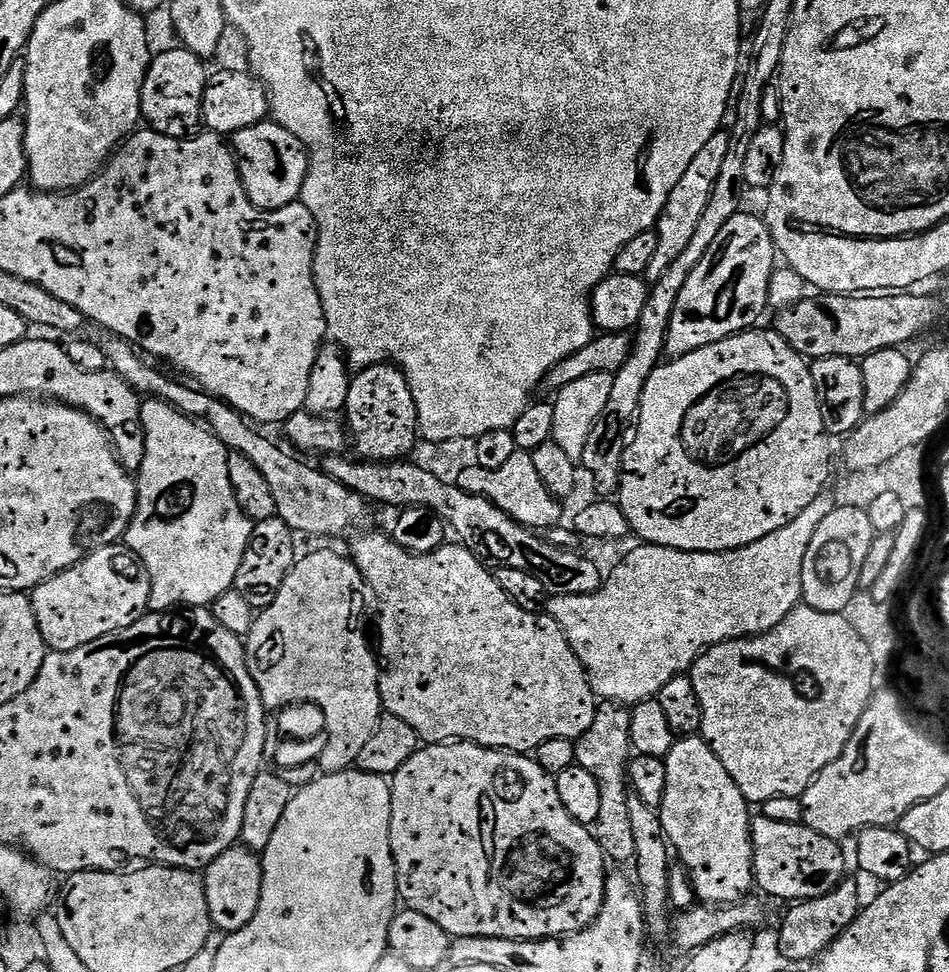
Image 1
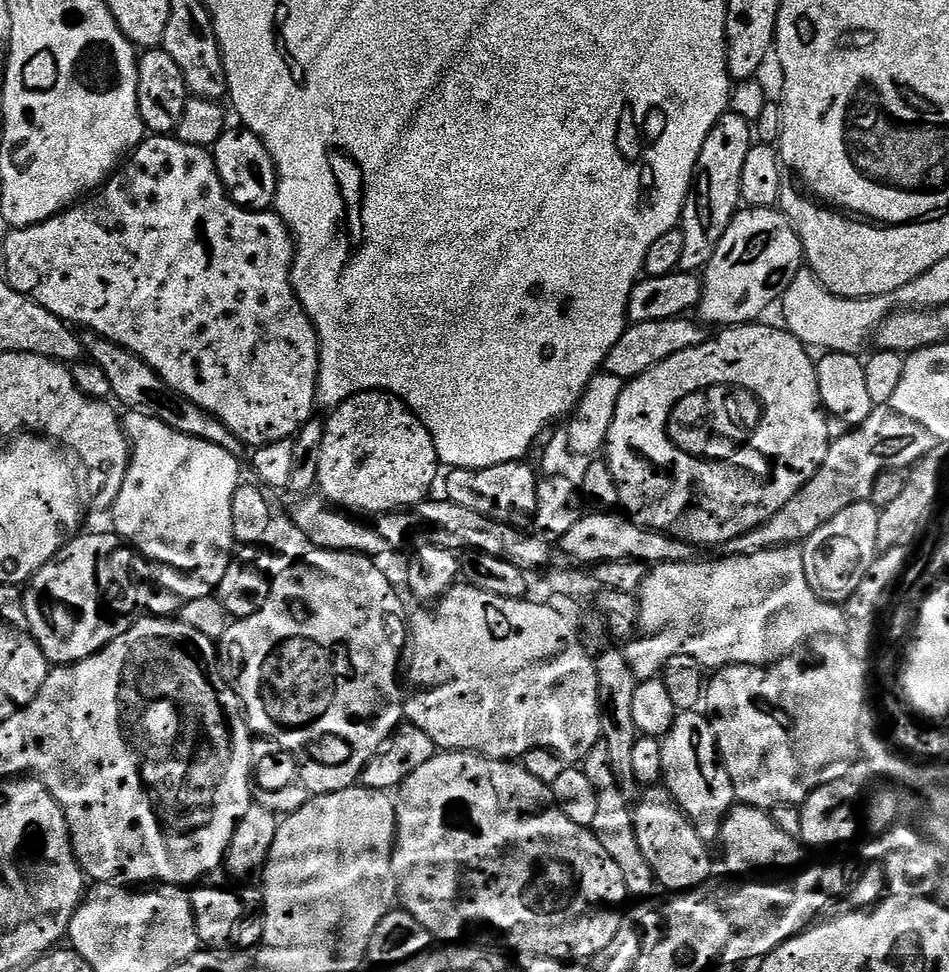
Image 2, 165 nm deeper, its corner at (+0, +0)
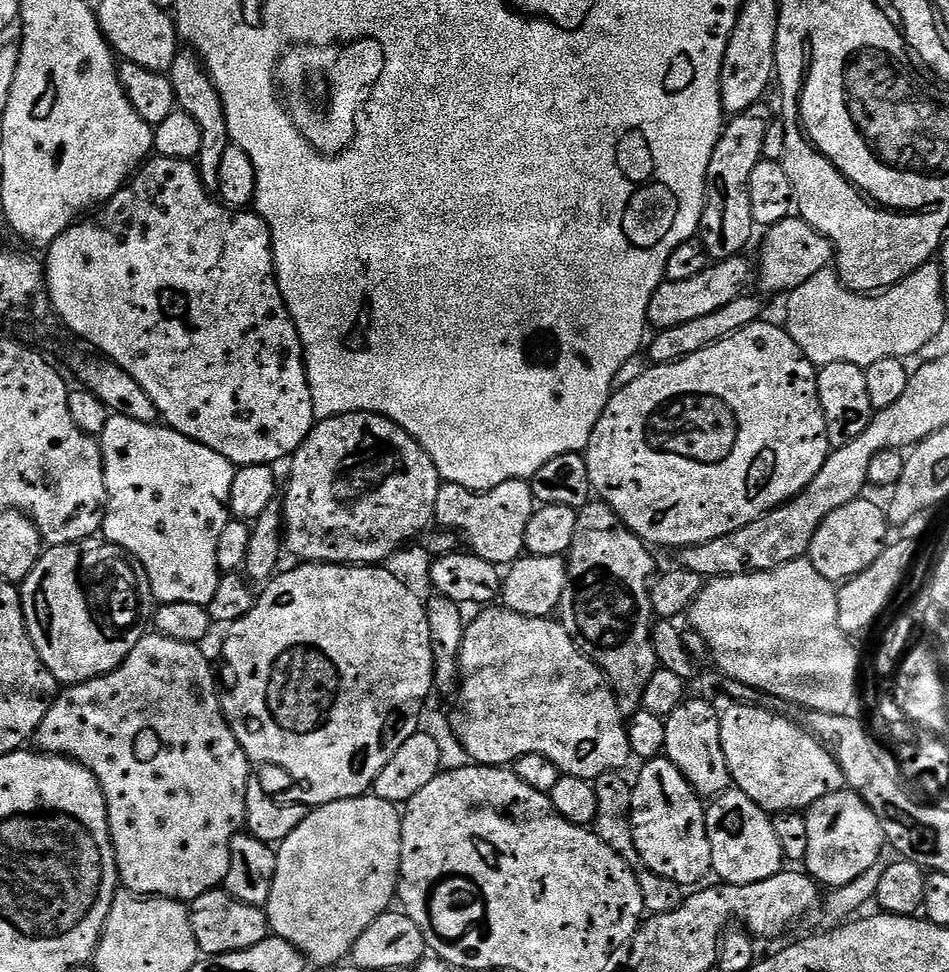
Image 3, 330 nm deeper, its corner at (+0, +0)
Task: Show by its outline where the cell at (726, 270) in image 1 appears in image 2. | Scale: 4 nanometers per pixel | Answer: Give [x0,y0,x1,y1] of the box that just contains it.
[698,207,805,326]

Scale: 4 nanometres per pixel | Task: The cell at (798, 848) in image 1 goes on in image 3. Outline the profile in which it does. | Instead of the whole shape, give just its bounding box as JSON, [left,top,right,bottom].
[705,786,786,884]

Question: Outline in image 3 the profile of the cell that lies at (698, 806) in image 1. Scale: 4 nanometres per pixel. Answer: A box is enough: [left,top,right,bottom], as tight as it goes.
[663,699,732,798]

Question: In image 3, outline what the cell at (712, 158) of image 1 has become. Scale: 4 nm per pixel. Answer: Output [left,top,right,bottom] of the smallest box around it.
[698,102,774,262]

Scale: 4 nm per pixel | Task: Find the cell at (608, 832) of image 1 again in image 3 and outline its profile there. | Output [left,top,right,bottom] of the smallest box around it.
[594,771,686,916]

